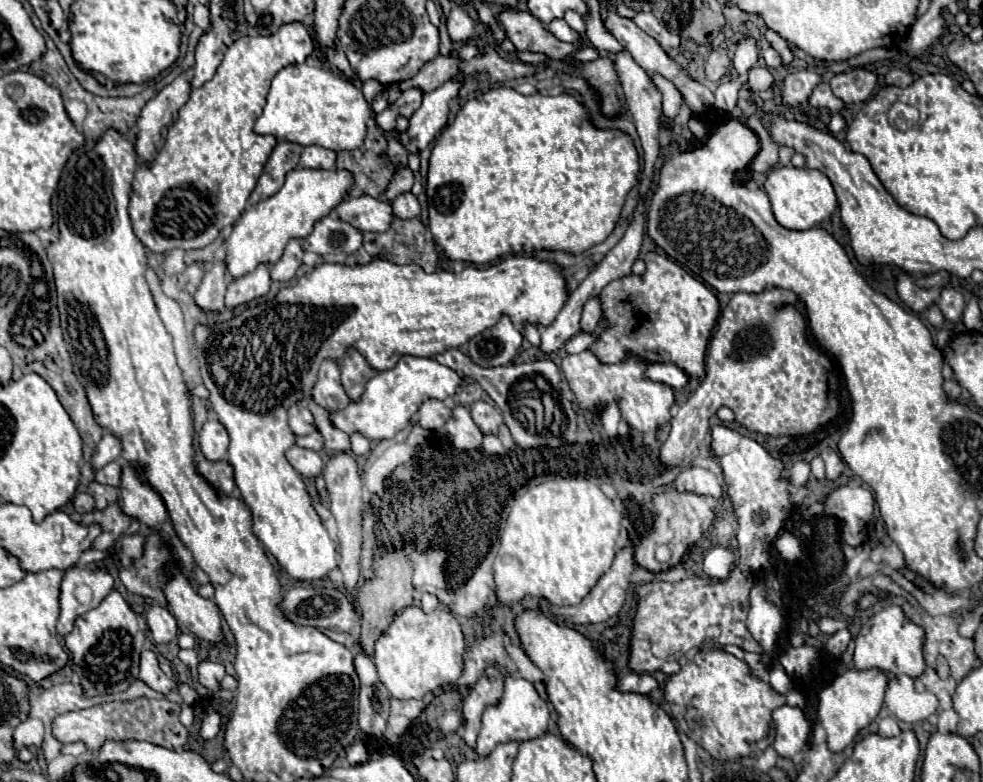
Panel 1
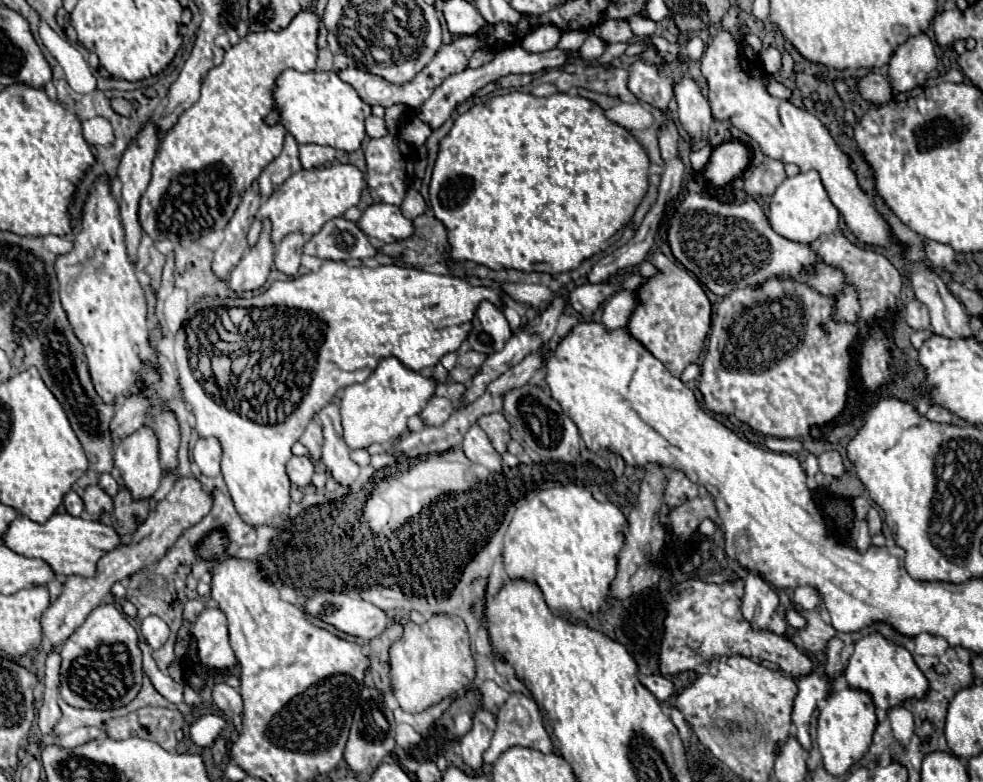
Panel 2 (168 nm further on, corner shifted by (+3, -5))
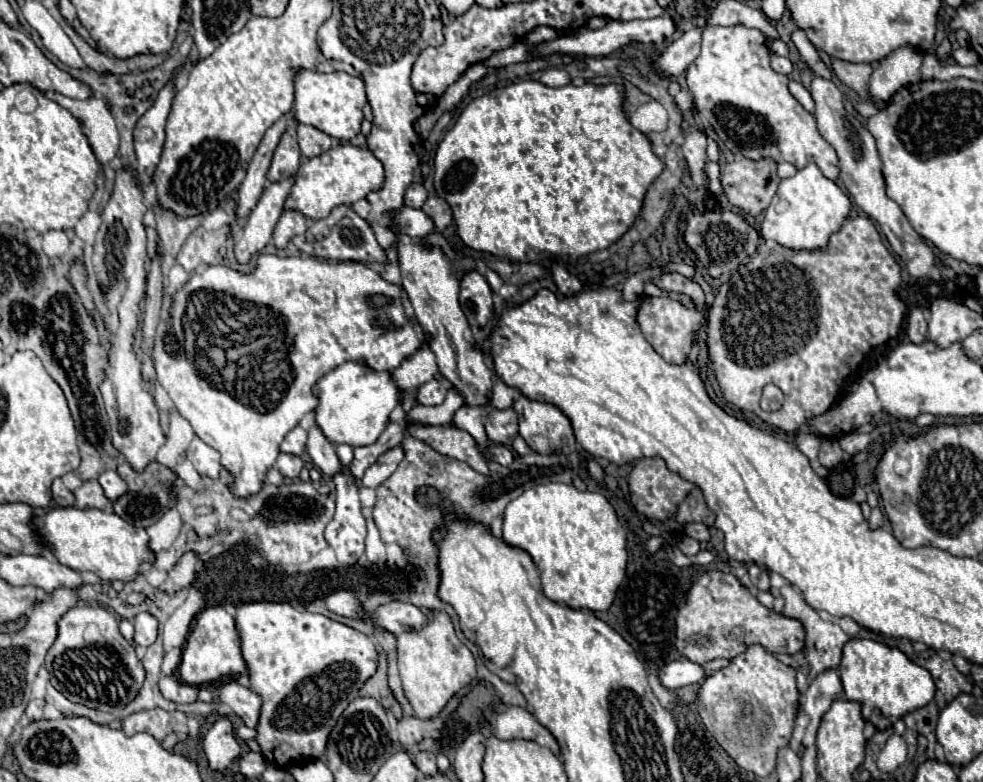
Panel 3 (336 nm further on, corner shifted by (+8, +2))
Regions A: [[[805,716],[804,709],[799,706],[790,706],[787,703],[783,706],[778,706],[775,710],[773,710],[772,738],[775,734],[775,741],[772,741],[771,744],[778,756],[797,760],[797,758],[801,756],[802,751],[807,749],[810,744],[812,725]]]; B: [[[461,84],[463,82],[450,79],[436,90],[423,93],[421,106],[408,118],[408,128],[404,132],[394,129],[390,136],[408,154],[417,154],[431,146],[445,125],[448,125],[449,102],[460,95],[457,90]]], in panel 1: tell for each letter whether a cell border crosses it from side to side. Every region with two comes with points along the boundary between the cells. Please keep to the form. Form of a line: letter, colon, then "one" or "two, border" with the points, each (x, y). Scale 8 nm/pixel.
A: one
B: one

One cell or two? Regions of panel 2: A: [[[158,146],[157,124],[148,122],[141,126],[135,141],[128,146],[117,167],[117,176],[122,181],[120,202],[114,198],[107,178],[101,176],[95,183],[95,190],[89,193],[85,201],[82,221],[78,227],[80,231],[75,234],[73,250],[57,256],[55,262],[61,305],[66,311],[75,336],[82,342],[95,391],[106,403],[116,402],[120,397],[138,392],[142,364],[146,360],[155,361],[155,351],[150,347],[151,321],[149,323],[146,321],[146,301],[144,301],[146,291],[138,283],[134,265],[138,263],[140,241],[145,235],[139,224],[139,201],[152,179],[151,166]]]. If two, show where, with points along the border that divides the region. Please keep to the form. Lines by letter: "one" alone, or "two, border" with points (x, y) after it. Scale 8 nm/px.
A: two, border (119, 202), (118, 215), (123, 229), (125, 249), (129, 262), (133, 266)

